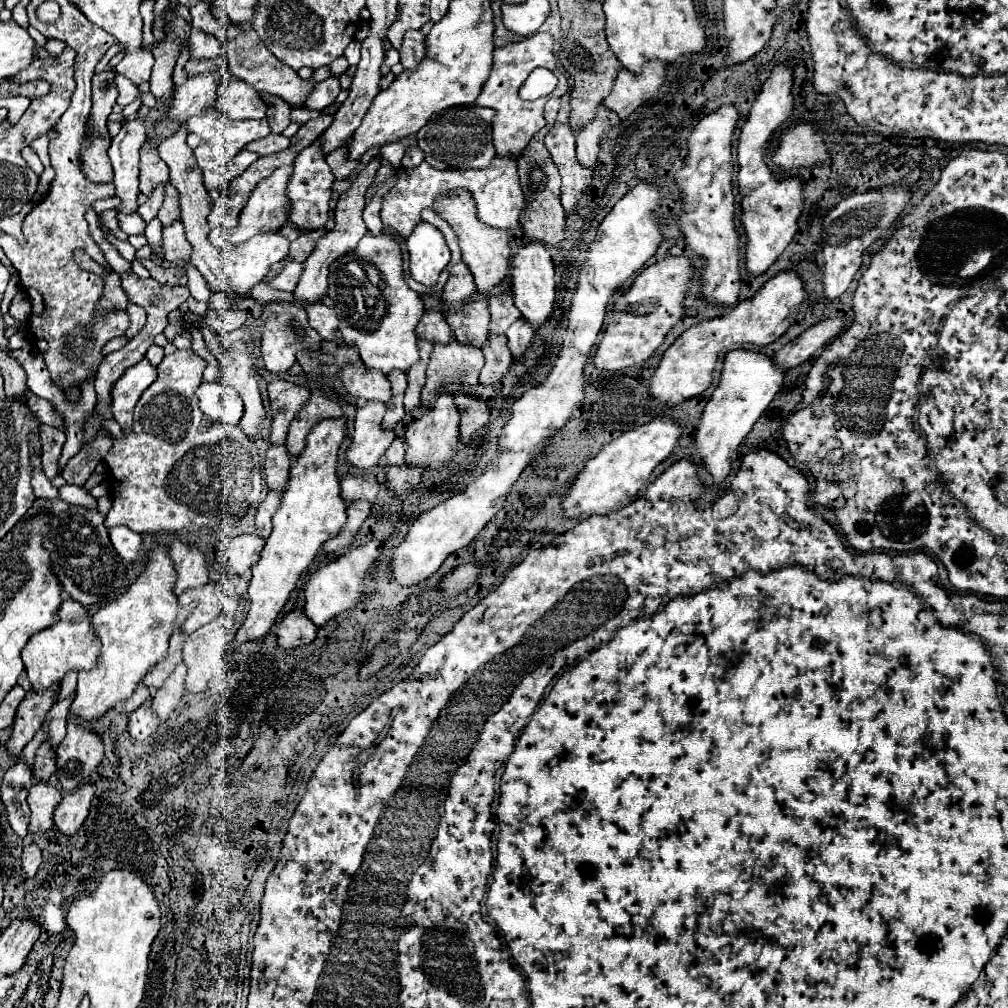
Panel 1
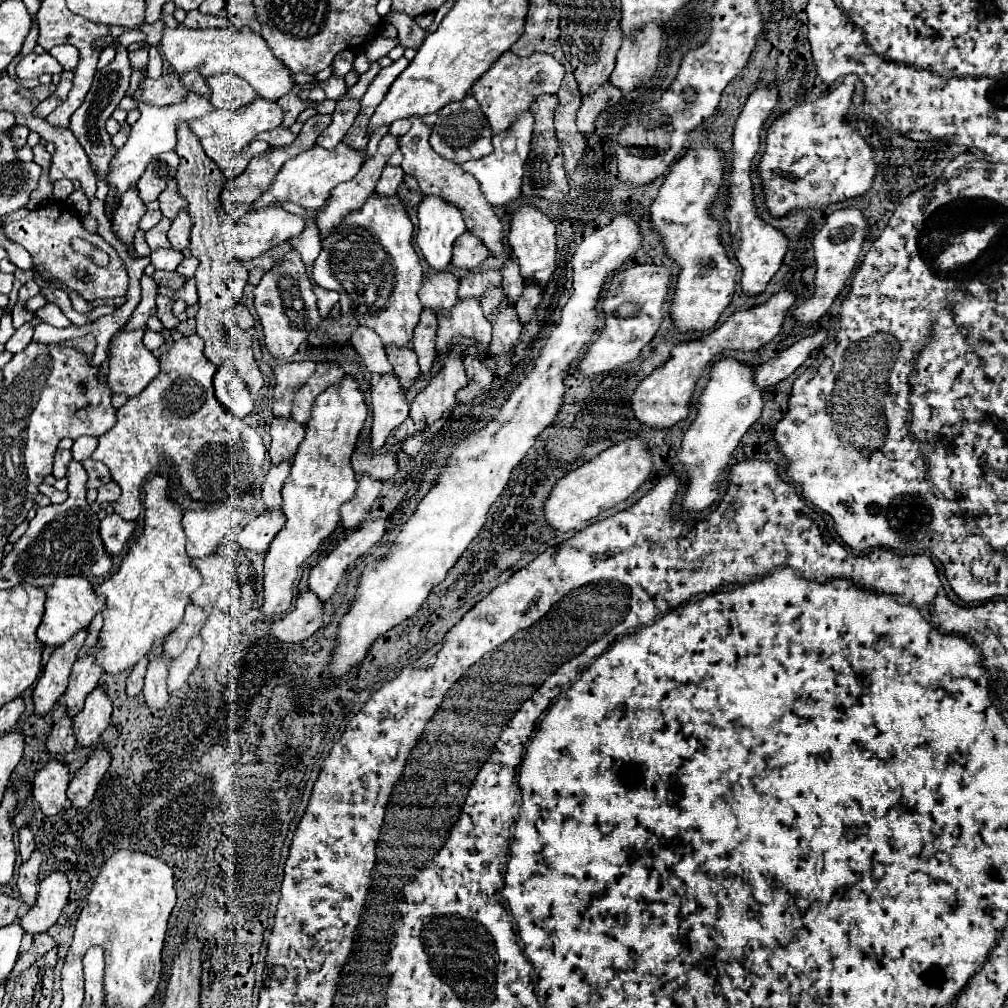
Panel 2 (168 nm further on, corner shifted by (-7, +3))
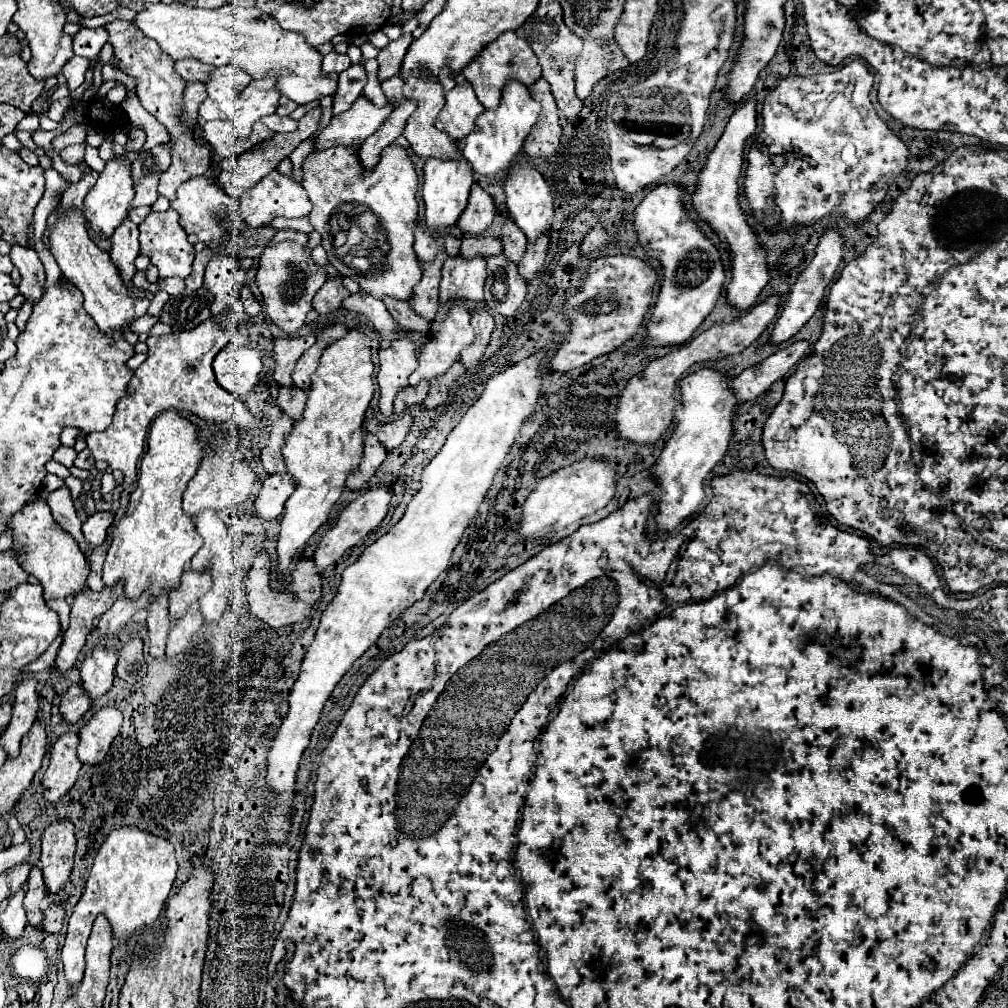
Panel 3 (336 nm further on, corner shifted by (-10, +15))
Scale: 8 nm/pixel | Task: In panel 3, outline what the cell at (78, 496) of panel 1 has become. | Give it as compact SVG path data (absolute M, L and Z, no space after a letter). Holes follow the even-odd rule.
M112 510L94 512L90 518L84 520L82 532L84 532L84 536L90 544L100 546L106 540L106 534L108 534L108 528L112 526L112 522L114 522L114 512Z

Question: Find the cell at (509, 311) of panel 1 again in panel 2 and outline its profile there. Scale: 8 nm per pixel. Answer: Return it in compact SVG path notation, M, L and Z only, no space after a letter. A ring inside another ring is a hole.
M507 258L501 274L503 274L501 286L505 290L505 296L511 300L511 304L515 304L523 292L523 276L519 272L519 264L513 258Z

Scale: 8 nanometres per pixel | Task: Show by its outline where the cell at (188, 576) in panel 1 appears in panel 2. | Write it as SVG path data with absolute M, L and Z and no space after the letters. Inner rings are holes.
M231 498L215 508L187 510L183 528L187 536L187 554L191 558L213 554L225 534L243 522L245 510Z

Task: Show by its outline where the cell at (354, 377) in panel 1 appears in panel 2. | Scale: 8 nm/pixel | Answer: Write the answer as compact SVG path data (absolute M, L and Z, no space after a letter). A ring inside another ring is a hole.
M367 326L355 328L355 332L351 334L351 344L371 374L387 374L393 370L383 350L383 342L371 328Z

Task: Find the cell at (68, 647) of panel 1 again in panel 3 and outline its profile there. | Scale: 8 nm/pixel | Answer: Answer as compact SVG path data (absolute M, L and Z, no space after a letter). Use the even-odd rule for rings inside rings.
M44 500L26 504L22 512L12 516L8 528L14 530L14 546L20 552L18 562L28 574L38 578L38 582L44 588L44 600L50 598L70 600L78 596L78 592L88 590L86 580L90 576L90 562L78 548L78 542L54 522L50 508Z

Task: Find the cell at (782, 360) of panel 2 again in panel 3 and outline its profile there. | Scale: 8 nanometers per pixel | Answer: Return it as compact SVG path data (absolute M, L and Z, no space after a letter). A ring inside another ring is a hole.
M800 340L800 342L790 344L784 350L774 352L760 364L756 364L756 366L744 370L740 376L736 376L732 380L732 390L736 392L736 396L742 402L754 400L762 392L766 392L772 382L780 380L794 364L798 364L800 358L808 352L808 348L810 348L810 342Z

